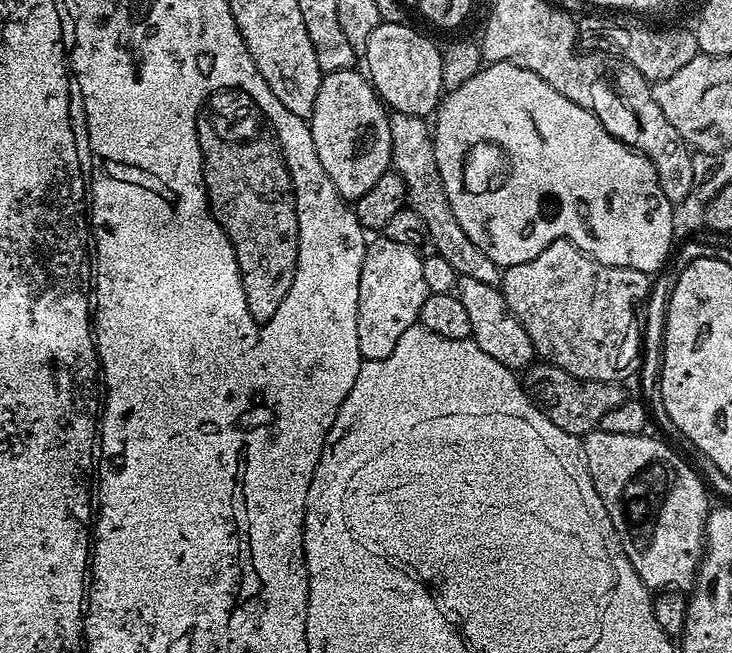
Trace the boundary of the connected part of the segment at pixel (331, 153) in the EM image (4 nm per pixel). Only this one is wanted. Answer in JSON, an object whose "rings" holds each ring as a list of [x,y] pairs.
{"rings":[[[338,70],[321,79],[310,117],[314,150],[318,150],[322,170],[326,170],[344,200],[354,202],[362,198],[362,194],[392,168],[389,115],[389,109],[376,95],[372,81],[363,71]]]}

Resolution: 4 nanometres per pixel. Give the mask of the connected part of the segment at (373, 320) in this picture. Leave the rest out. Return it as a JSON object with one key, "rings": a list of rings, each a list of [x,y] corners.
{"rings":[[[383,234],[377,235],[373,240],[376,241],[373,244],[371,241],[364,250],[358,294],[358,350],[364,360],[381,360],[391,354],[394,346],[398,346],[398,338],[402,338],[402,334],[406,334],[406,330],[410,330],[410,326],[419,321],[422,306],[430,294],[428,276],[424,273],[425,261],[419,252],[410,250],[410,246],[401,246]]]}

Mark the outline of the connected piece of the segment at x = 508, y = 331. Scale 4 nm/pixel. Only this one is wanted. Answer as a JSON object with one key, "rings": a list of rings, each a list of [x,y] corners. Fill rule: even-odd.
{"rings":[[[465,276],[459,277],[455,282],[457,284],[454,294],[460,299],[466,315],[470,318],[471,339],[475,340],[477,346],[486,350],[486,354],[490,354],[494,362],[502,362],[502,366],[513,370],[523,370],[533,363],[536,351],[530,342],[530,334],[522,330],[522,326],[508,311],[499,287]]]}

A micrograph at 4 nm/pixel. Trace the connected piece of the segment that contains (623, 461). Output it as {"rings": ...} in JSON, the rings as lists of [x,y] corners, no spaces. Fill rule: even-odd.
{"rings":[[[599,430],[590,432],[582,440],[584,461],[606,506],[606,514],[620,536],[622,550],[634,566],[638,578],[642,578],[650,590],[688,590],[696,582],[700,560],[704,556],[704,527],[710,511],[709,489],[685,457],[684,461],[670,445],[648,435],[610,434]]]}

